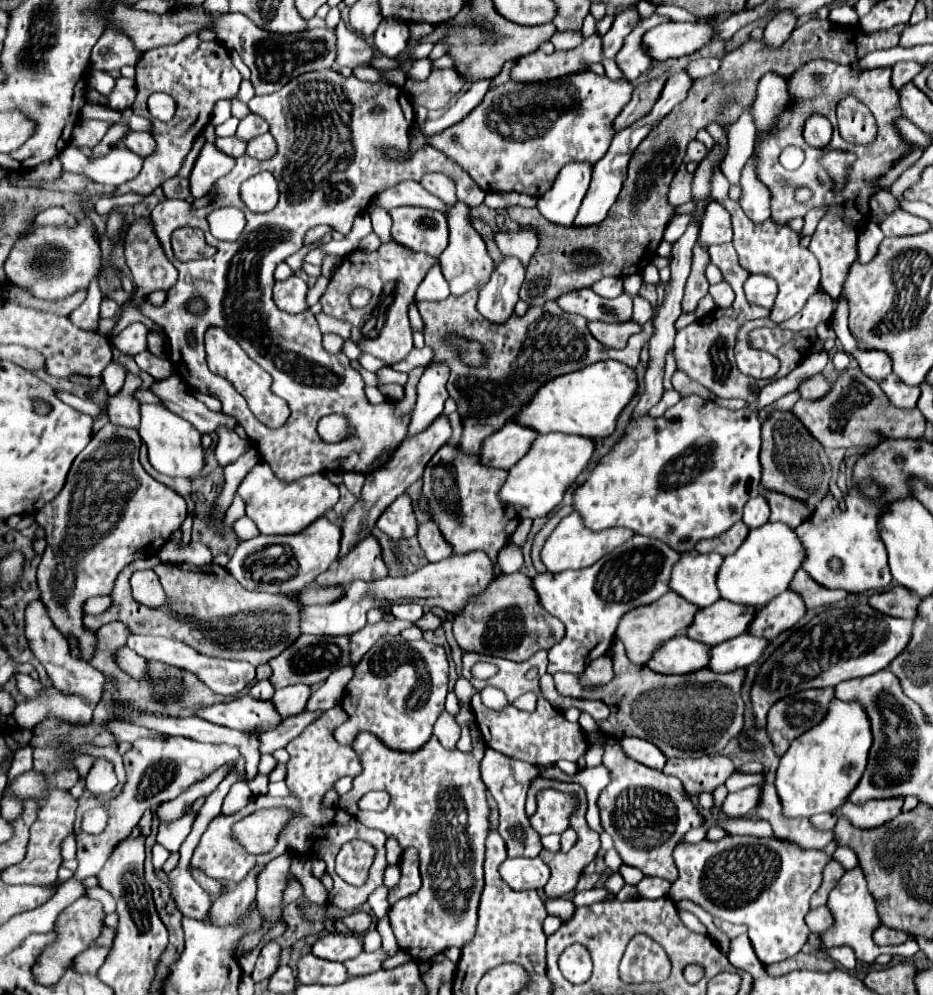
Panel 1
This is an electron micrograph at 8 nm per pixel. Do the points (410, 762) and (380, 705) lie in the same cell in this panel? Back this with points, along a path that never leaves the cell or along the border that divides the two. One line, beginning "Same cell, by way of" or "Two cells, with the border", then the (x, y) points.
Two cells, with the border (364, 733), (369, 732), (375, 735), (390, 750), (405, 753), (420, 751), (425, 746), (425, 743), (428, 743), (430, 740)

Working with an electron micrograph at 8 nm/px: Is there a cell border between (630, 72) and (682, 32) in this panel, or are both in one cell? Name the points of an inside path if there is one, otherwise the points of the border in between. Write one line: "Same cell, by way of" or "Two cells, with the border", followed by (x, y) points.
Two cells, with the border (654, 62), (642, 48), (641, 41), (643, 35), (649, 29), (671, 20)

